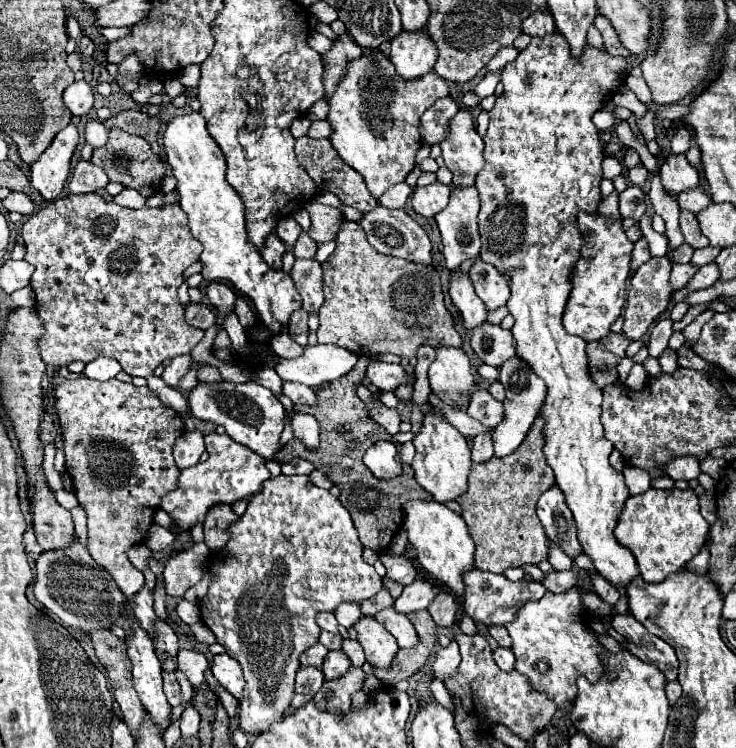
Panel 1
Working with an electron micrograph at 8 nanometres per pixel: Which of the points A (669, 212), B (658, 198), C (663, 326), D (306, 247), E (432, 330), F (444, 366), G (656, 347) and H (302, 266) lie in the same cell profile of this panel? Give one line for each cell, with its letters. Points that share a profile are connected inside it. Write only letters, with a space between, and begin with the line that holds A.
A B
C G
D
E
F
H

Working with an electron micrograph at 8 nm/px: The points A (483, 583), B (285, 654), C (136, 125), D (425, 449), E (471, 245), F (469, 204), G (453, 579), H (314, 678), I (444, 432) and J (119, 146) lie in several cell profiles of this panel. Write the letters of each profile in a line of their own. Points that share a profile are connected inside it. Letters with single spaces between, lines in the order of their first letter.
A
B
C
D I
E F
G
H
J

